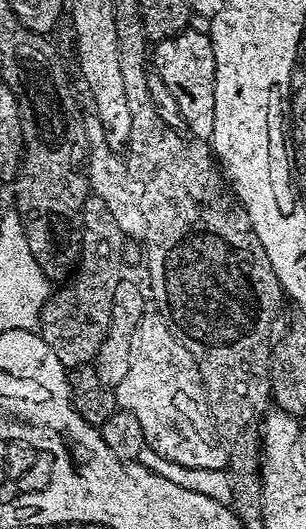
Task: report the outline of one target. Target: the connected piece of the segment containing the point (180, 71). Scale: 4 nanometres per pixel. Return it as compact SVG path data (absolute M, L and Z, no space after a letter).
M193 31L156 41L151 48L151 68L171 90L188 135L209 142L215 130L215 50L204 31Z

